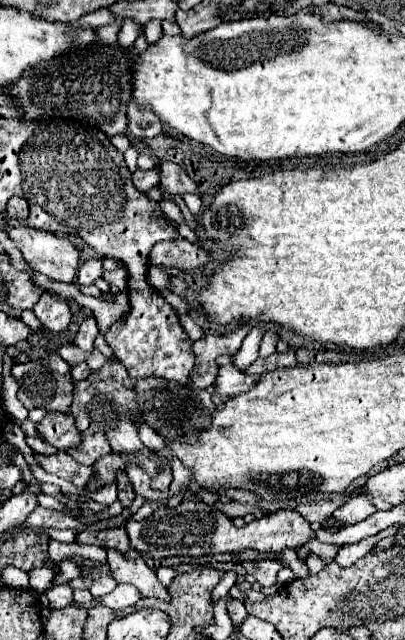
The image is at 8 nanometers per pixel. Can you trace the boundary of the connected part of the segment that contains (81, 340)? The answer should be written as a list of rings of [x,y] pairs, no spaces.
[[[87,318],[83,320],[83,324],[79,326],[79,332],[75,336],[75,344],[85,350],[85,352],[91,352],[93,350],[93,340],[95,336],[99,334],[99,328],[97,328],[97,322],[95,318]]]

